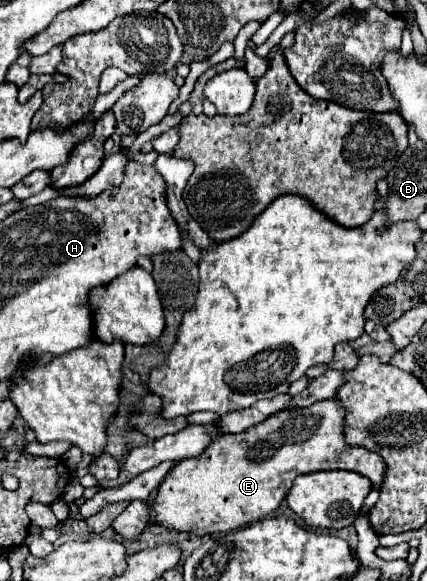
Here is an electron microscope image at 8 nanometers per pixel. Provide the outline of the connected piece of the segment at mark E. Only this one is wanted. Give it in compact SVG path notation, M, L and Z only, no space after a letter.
M336 399L274 413L238 435L218 435L202 455L178 461L156 489L152 501L132 501L114 519L112 527L126 539L138 537L148 523L198 537L234 531L270 517L288 495L294 477L322 469L350 469L368 477L374 489L382 485L386 469L378 455L362 447L346 447L342 439L342 407L338 407Z

